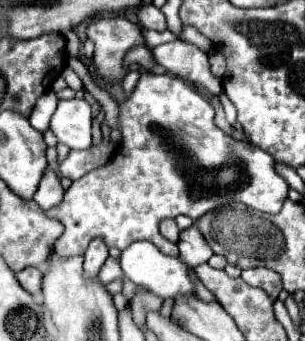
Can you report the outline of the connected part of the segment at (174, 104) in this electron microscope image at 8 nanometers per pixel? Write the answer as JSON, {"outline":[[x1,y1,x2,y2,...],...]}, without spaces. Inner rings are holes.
{"outline":[[143,75,131,97,119,105,119,123,123,139,111,163,73,181,71,189,65,191,65,199,61,201,61,205,47,211,49,217,55,217,65,225,65,233,55,243,55,253,61,255,61,259,83,255,85,247,95,237,101,237,107,247,117,247,121,251,133,241,145,239,157,245,162,253,176,257,179,255,177,244,168,241,159,233,161,219,187,215,197,221,207,211,229,203,243,203,263,213,281,211,289,185,273,169,273,157,261,151,259,147,253,147,251,143,235,141,235,137,225,135,215,125,215,109,211,107,211,103,181,77],[167,141,175,143,177,147,167,149]]}

